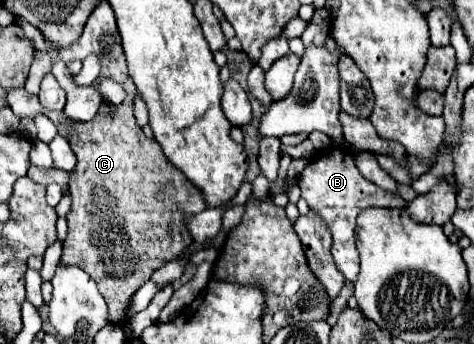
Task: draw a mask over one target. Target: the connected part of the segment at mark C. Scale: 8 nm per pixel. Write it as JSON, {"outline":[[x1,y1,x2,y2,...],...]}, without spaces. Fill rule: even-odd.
{"outline":[[133,80,125,82,125,90,127,98,123,104,115,106,115,116,97,114,89,122,77,122,77,132,69,140,71,150,77,156,77,166,69,178,73,206,67,214,69,234,65,238,65,254,59,262,59,266,81,266,97,282,97,288,107,302,109,322,113,326,121,326,121,318,129,314,131,296,139,290,139,286,145,284,165,262,181,256,181,252,193,242,185,230,183,216,197,214,207,208,201,190,169,164,159,142,147,138,135,122,133,100,137,96,137,88]]}

